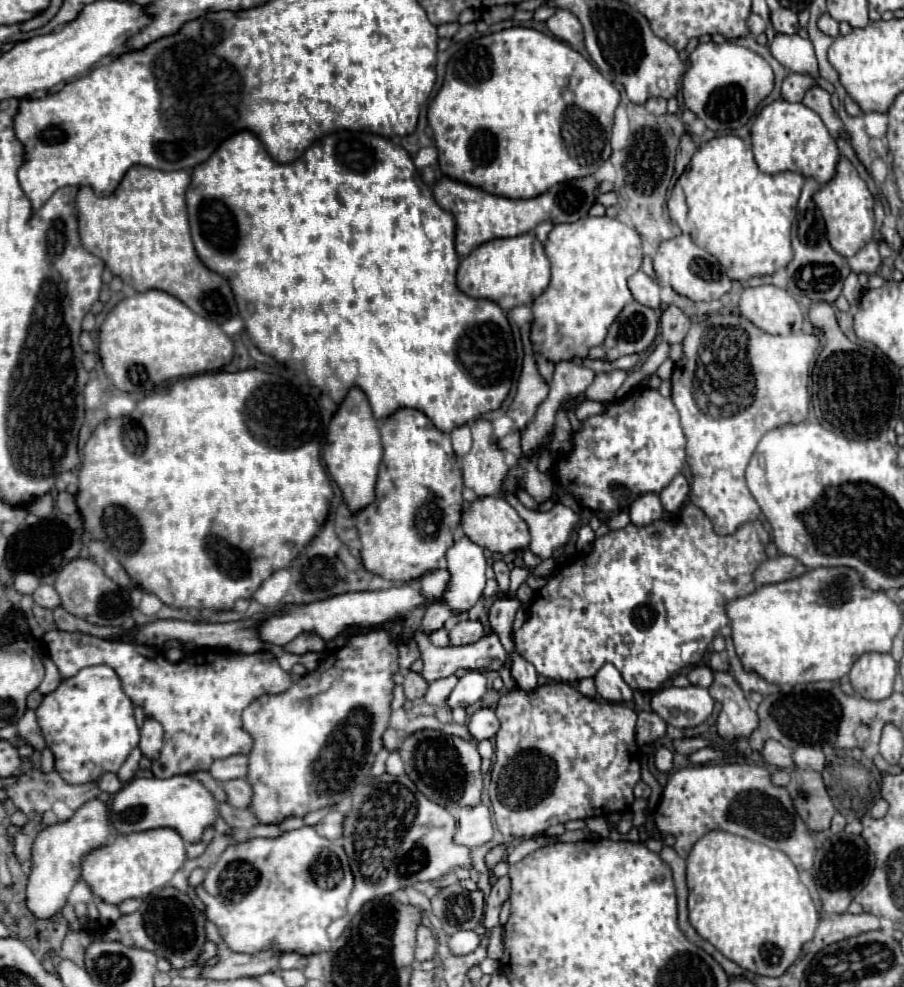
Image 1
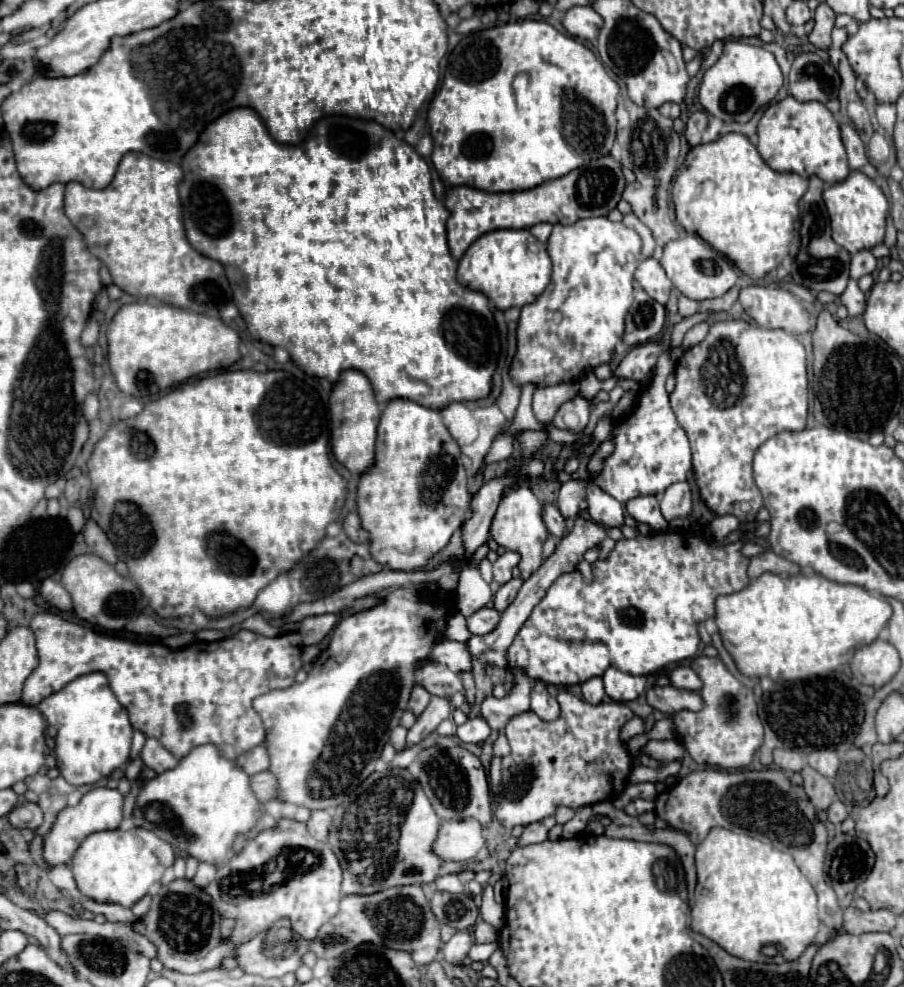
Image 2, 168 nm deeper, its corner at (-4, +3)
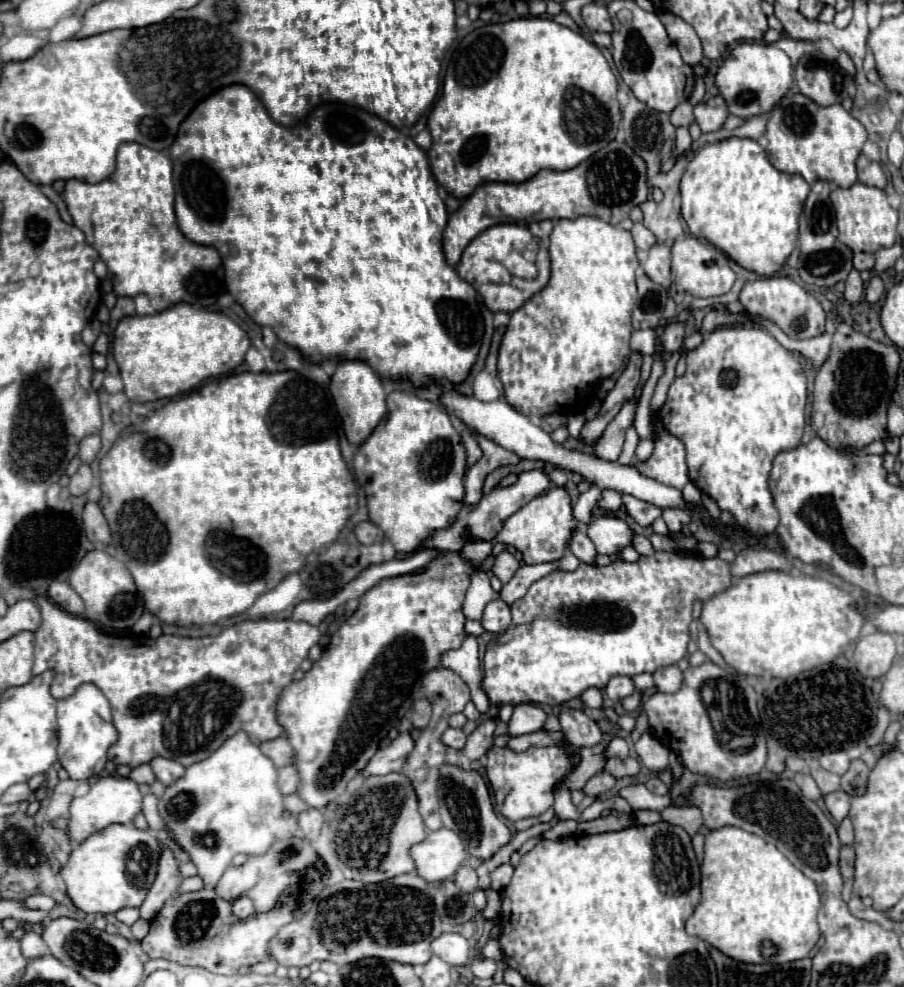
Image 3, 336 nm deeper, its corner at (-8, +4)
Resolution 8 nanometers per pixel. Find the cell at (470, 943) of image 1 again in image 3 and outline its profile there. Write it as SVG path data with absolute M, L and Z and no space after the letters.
M442 933L432 941L432 951L450 965L464 965L470 961L470 941L460 933Z

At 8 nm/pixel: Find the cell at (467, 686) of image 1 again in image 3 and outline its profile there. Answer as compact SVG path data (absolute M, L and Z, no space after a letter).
M410 733L398 735L386 749L380 749L366 769L362 769L362 775L386 775L386 773L398 773L404 767L406 757L414 749L414 741L410 739Z

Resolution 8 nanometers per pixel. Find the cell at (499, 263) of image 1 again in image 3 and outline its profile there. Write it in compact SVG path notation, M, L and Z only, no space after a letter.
M516 223L494 225L474 237L474 241L464 249L456 271L462 279L474 285L484 305L492 313L512 313L520 309L534 293L542 291L550 279L548 249L542 245L542 241L538 247L534 247L534 241L536 237L528 231L528 227Z

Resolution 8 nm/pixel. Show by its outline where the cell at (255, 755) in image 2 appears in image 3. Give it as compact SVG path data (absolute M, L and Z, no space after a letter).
M280 735L280 737L272 739L272 741L262 743L260 749L264 751L264 755L268 755L274 761L276 767L292 765L294 757L296 757L296 753L294 753L294 749L292 749L292 745L290 745L290 741L288 741L286 735Z

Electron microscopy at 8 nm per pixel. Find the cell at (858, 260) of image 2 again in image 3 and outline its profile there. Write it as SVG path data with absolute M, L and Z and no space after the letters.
M856 253L854 255L854 269L864 271L864 269L872 269L874 267L874 255L872 253Z

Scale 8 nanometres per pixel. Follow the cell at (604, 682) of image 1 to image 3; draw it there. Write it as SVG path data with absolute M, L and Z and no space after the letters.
M618 675L618 677L612 677L608 681L608 685L606 685L604 691L606 691L606 695L612 701L620 701L620 699L624 699L624 697L628 697L628 695L634 693L634 683L626 675Z

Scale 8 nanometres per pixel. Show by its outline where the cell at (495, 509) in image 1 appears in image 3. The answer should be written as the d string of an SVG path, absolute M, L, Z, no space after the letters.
M554 487L534 497L530 503L520 507L512 517L508 517L504 529L498 533L494 541L516 547L528 565L550 563L550 561L558 561L564 555L576 525L578 521L572 515L572 501L568 491L562 487Z

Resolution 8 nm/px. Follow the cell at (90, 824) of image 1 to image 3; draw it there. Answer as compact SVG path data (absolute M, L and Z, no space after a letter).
M112 775L100 777L88 795L76 797L70 807L70 819L68 819L68 833L76 841L88 839L92 833L112 825L112 823L132 823L134 817L142 811L142 793L138 789L138 783L132 781L130 777L116 779Z

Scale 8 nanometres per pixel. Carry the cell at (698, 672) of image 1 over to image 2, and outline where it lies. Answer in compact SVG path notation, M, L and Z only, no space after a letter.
M678 666L676 670L672 670L670 682L676 688L692 688L692 690L702 688L702 680L698 678L698 674L690 666Z

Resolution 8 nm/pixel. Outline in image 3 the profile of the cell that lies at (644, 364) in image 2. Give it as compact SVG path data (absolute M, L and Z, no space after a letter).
M682 321L678 323L672 323L666 327L664 335L662 335L662 345L666 351L674 353L682 347L682 341L684 341L684 333L686 333L686 325Z

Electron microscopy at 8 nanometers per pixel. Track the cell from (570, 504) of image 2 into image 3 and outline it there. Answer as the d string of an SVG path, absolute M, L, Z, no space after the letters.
M630 399L622 405L618 415L610 421L602 439L596 443L596 455L598 457L608 459L608 461L618 459L618 455L622 451L622 443L624 443L624 433L634 423L634 409L636 409L636 401Z

